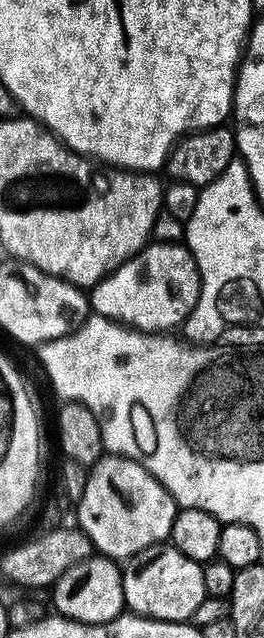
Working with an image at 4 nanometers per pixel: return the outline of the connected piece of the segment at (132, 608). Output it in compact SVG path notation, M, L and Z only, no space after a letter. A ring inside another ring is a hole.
M172 543L153 544L147 550L124 561L121 573L125 606L130 613L150 616L153 620L192 621L199 602L206 600L203 586L203 567L187 558Z

